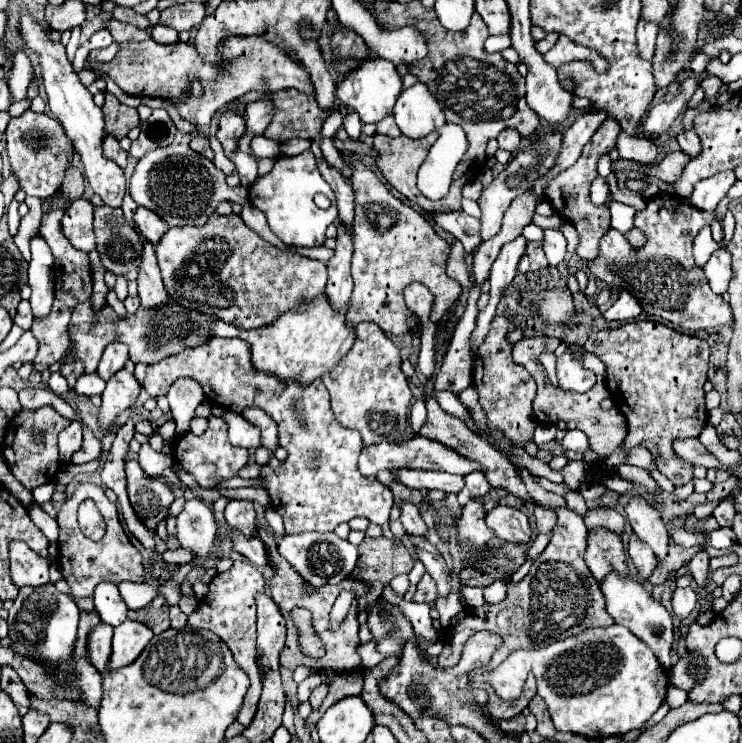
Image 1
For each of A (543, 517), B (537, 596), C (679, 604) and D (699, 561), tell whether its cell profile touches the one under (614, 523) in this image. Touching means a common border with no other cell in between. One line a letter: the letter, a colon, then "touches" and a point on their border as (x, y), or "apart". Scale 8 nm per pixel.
A: apart
B: touches (585, 525)
C: apart
D: apart

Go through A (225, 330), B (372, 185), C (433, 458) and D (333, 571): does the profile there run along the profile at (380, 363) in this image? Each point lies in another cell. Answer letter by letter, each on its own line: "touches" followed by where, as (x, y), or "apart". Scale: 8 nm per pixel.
A: touches (342, 357)
B: touches (373, 323)
C: touches (384, 441)
D: apart

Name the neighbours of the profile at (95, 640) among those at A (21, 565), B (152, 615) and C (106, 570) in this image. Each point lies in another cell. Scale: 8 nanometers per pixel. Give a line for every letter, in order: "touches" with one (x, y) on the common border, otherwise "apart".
A: apart
B: apart
C: apart

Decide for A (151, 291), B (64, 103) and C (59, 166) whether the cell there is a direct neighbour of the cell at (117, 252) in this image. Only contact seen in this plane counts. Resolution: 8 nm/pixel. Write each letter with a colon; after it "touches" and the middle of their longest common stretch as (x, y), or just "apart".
A: touches (139, 259)
B: touches (112, 207)
C: apart

